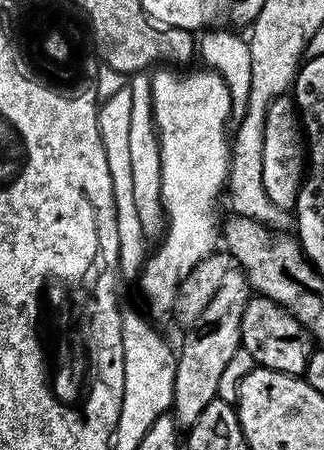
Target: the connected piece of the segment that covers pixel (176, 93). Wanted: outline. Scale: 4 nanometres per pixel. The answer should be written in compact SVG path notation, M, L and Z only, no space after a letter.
M159 69L151 75L152 113L160 147L160 195L166 215L166 234L144 264L141 284L148 305L157 315L167 315L170 311L172 314L176 310L183 283L202 259L216 254L221 243L219 198L222 195L224 198L227 174L231 168L229 127L227 131L227 122L231 119L231 91L224 76L210 69L200 70L174 75L171 72L174 70Z

